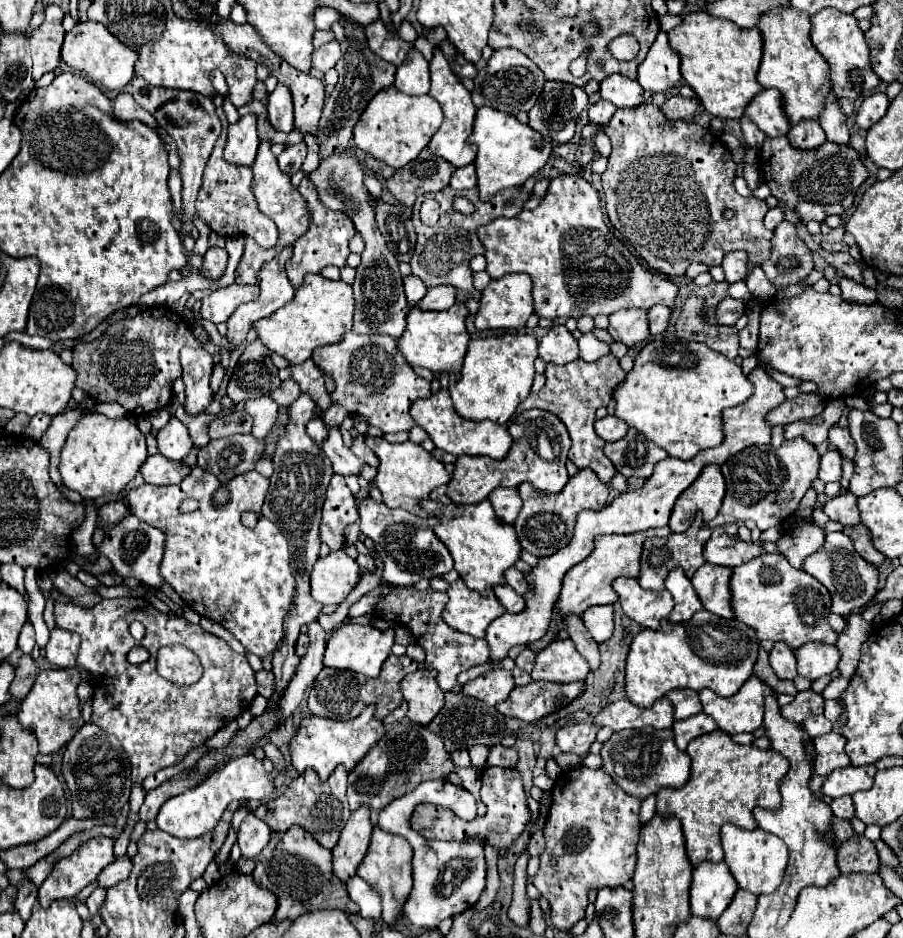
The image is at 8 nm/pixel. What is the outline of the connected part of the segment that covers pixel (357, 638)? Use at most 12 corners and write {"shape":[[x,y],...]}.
{"shape":[[345,624],[327,640],[325,666],[375,678],[393,628]]}

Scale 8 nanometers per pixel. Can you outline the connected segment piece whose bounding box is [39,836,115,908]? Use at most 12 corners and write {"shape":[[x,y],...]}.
{"shape":[[91,838],[59,860],[39,904],[73,898],[109,866],[111,838]]}

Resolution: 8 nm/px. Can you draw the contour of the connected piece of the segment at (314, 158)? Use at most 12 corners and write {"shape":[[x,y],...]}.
{"shape":[[305,136],[307,156],[301,168],[309,174],[319,166],[319,144]]}

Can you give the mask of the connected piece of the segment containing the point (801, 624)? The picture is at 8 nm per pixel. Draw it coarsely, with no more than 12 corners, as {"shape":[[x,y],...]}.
{"shape":[[781,554],[733,568],[737,620],[793,650],[837,642],[829,590]]}

